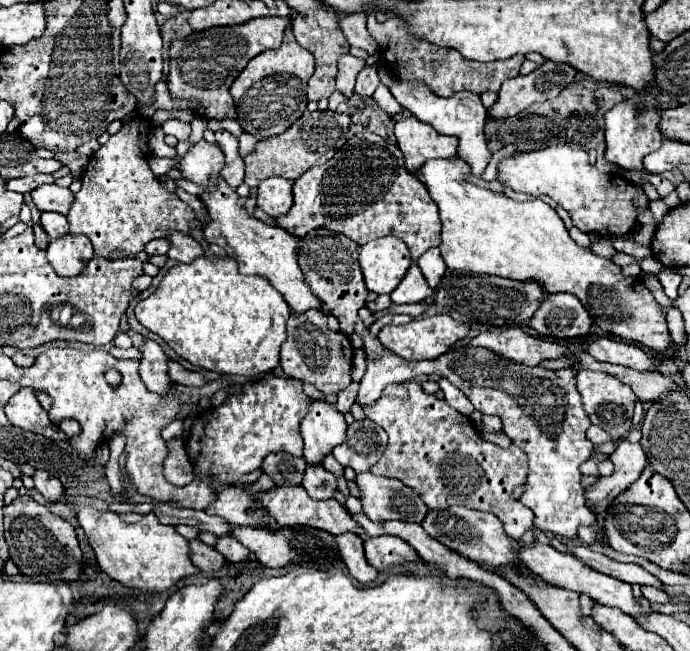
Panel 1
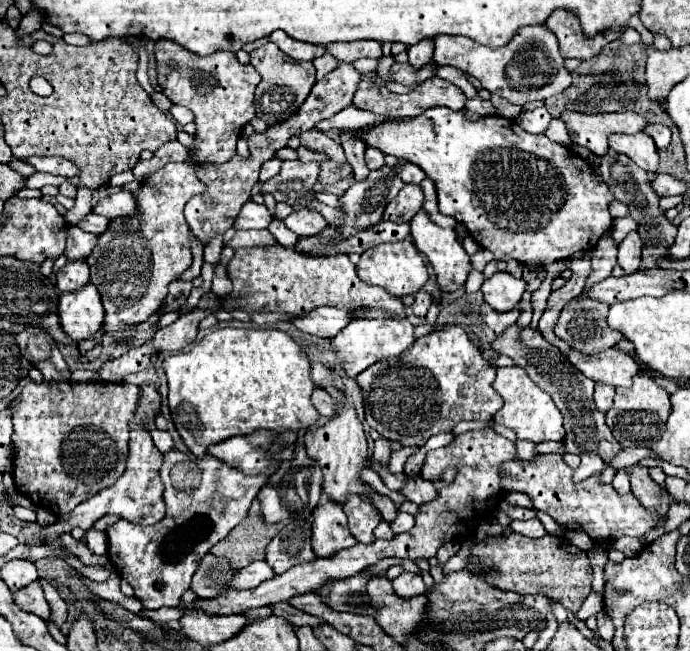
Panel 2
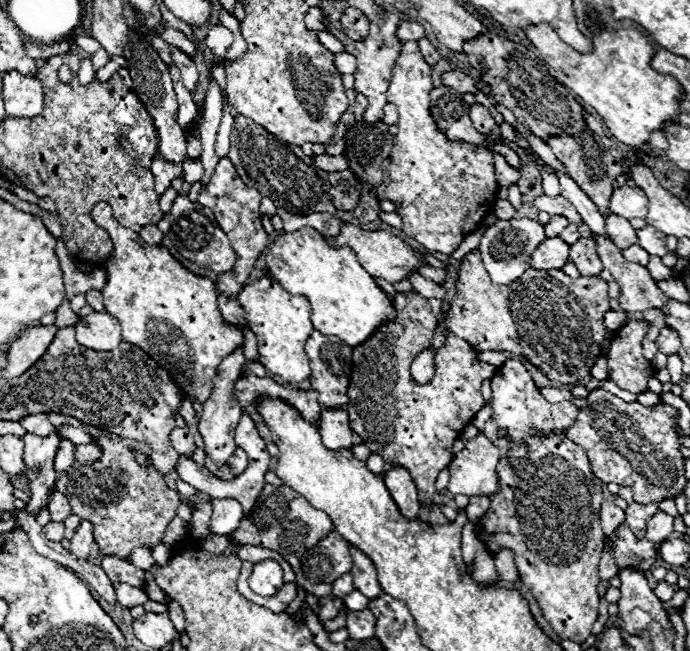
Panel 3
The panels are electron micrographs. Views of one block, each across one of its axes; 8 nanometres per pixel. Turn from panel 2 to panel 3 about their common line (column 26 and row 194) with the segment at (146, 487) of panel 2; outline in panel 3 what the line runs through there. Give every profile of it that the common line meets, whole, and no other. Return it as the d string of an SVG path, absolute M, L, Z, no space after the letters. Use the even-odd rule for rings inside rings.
M542 194L542 196L538 196L534 200L534 206L538 210L542 210L542 212L548 212L550 216L556 216L556 214L564 216L572 224L580 224L582 222L582 218L576 212L576 208L566 198L562 198L562 196L546 196L546 194Z

